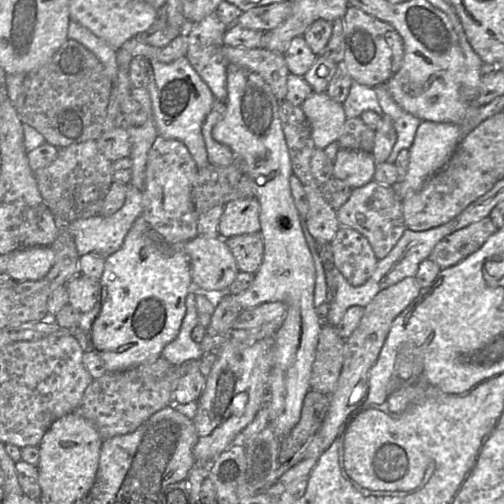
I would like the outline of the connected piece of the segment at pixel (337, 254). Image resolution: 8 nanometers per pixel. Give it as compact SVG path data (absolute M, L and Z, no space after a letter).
M340 226L331 241L335 267L352 286L363 285L374 273L378 259L365 236Z

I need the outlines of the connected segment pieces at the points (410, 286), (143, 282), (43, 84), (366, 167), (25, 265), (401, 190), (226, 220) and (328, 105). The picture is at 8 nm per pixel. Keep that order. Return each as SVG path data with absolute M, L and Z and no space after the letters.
M407 277L400 282L380 291L364 307L359 325L345 342L345 360L336 388L330 395L330 405L323 424L318 432L324 452L336 439L340 428L350 414L365 399L368 389L369 371L376 362L393 320L417 297L420 285L416 277Z
M140 215L123 245L106 257L105 268L100 279L101 294L94 308L81 315L77 329L86 335L88 351L95 352L104 362L108 373L119 373L154 361L161 356L164 347L178 335L186 314L186 297L194 288L189 258L184 250L164 253L149 236L152 229Z
M68 39L46 65L25 76L14 107L22 124L36 129L47 143L57 148L65 148L89 140L96 141L104 133L112 89L113 82L96 55L78 41Z
M339 149L334 160L333 177L352 189L359 188L374 179L375 166L372 153Z
M51 246L17 249L9 253L5 273L17 281L36 281L47 275L54 262Z
M422 121L416 131L413 144L408 149L409 165L407 173L403 179L391 186L397 196L403 200L418 191L431 176L448 163L460 141L461 129L459 125Z
M256 197L236 199L224 205L218 225L223 239L260 232L260 204Z
M312 92L301 108L309 122L316 148L324 150L338 140L347 119L343 104L331 99L326 92Z

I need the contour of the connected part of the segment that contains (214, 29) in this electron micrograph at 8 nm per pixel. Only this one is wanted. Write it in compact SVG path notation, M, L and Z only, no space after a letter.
M214 12L203 20L190 24L185 32L188 37L186 57L220 102L227 99L227 63L222 55L226 30Z

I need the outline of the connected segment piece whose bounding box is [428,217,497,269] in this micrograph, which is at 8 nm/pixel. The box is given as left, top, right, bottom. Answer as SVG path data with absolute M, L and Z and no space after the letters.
M490 217L483 218L442 238L428 259L440 269L454 266L477 251L496 230Z

